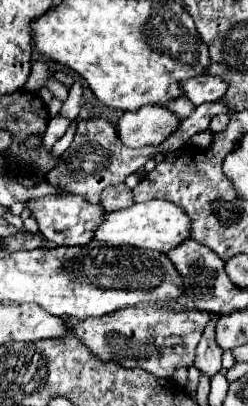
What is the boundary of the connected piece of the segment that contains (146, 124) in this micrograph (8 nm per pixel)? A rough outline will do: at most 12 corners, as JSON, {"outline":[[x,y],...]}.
{"outline":[[164,107],[126,111],[116,129],[128,147],[160,145],[180,119]]}

